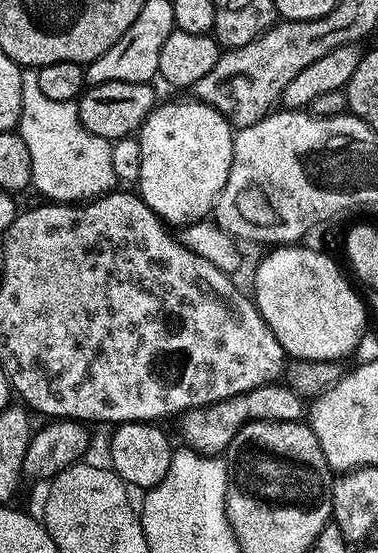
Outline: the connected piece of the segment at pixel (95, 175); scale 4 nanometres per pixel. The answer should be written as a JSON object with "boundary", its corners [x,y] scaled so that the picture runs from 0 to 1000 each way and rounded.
{"boundary":[[[93,125],[61,128],[56,204],[45,235],[66,262],[77,262],[90,344],[124,353],[114,356],[127,362],[198,371],[275,351],[296,336],[296,253],[257,248],[225,235],[209,217],[206,184],[140,183],[119,175],[119,168],[108,168],[108,154],[98,154]]]}

